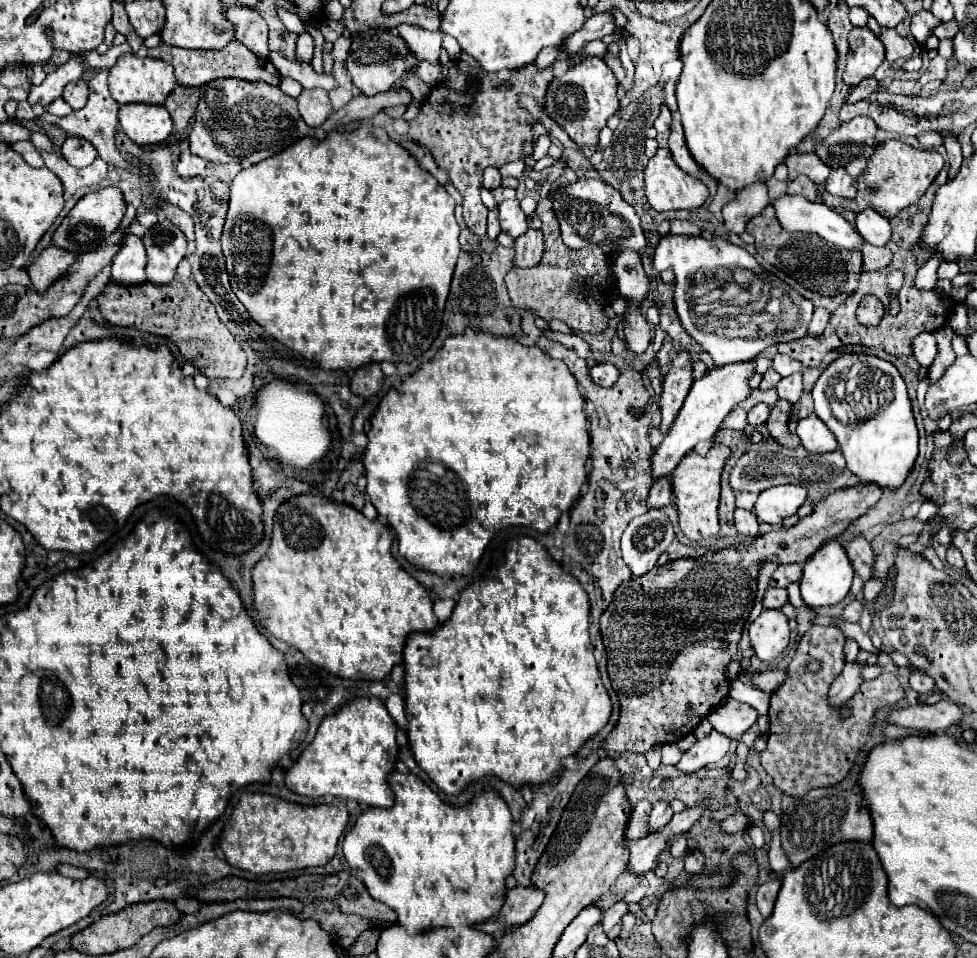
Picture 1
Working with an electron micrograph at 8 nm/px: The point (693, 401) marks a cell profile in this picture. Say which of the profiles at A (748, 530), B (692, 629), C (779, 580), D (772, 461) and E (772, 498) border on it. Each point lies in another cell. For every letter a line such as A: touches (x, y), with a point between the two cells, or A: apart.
A: apart
B: apart
C: apart
D: apart
E: apart

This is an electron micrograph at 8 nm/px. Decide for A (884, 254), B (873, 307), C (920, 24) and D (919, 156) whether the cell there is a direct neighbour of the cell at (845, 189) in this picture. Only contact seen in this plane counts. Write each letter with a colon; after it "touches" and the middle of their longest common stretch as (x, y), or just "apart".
A: apart
B: apart
C: apart
D: touches (841, 197)

